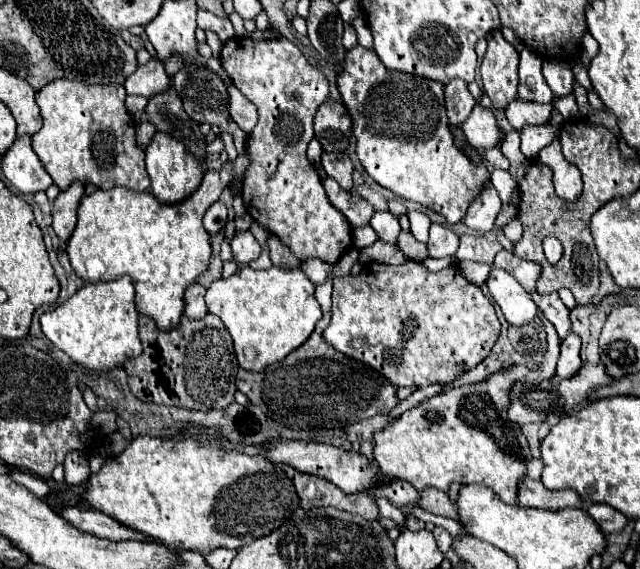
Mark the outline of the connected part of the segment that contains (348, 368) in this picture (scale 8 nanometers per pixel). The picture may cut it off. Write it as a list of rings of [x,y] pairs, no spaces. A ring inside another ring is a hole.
[[[332,279],[316,285],[316,299],[322,305],[324,315],[318,321],[316,331],[308,337],[306,343],[302,343],[302,347],[258,373],[238,369],[236,385],[250,399],[250,403],[258,405],[262,411],[266,411],[266,415],[270,415],[270,419],[290,429],[316,431],[346,427],[362,419],[386,413],[398,405],[398,387],[394,387],[388,379],[382,379],[382,375],[378,375],[378,371],[372,367],[342,355],[322,337],[330,323],[330,295]]]

